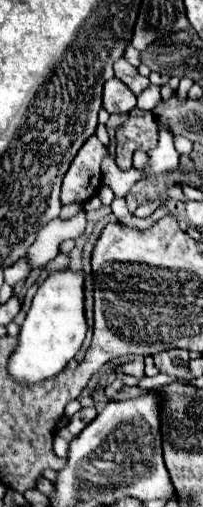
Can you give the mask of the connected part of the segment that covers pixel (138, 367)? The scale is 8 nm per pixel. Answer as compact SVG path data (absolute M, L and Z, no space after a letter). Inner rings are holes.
M137 357L137 359L129 361L129 363L123 363L123 365L121 365L121 371L127 373L127 375L133 375L133 377L137 377L137 379L141 379L141 377L145 375L145 373L143 373L143 359Z

